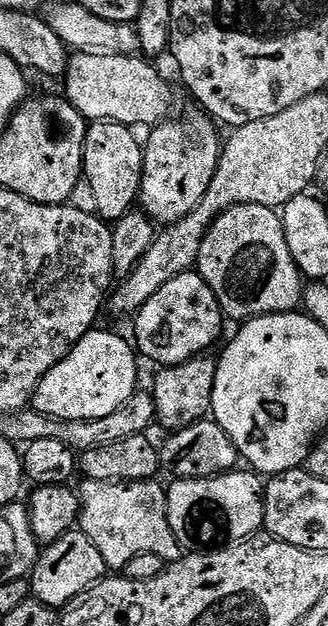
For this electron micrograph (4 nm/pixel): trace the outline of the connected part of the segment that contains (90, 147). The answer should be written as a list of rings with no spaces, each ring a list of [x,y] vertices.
[[[93,122],[85,133],[83,176],[95,194],[95,213],[106,222],[124,218],[138,203],[141,195],[141,175],[145,172],[142,141],[133,137],[134,129],[112,122]]]

